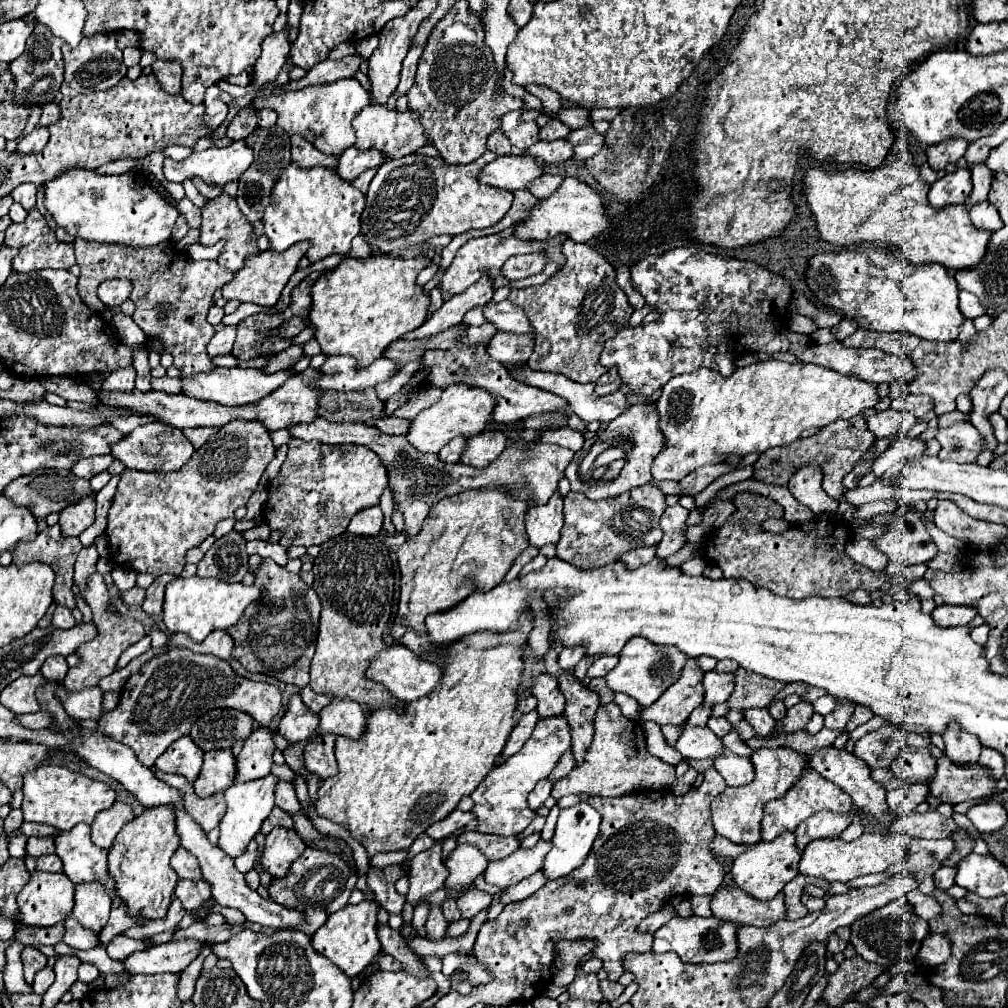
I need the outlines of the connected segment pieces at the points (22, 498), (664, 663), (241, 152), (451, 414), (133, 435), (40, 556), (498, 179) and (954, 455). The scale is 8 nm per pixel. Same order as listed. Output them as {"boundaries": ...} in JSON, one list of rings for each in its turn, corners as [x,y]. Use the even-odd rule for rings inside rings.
{"boundaries":[[[[38,470],[38,472],[30,472],[26,476],[20,476],[20,478],[12,480],[4,488],[6,498],[10,498],[16,506],[30,508],[30,512],[36,518],[44,518],[50,512],[64,510],[68,504],[78,500],[78,496],[84,496],[84,492],[90,492],[90,482],[76,478],[70,470]]],[[[634,636],[622,648],[618,666],[606,674],[606,682],[610,690],[632,696],[634,700],[638,700],[640,706],[650,706],[664,694],[666,688],[670,688],[680,678],[686,660],[688,656],[674,646],[658,646],[646,638]]],[[[234,140],[224,148],[208,148],[194,152],[186,160],[164,160],[164,178],[168,182],[184,182],[186,178],[200,176],[206,184],[224,186],[238,180],[252,164],[254,150],[246,140]]],[[[452,384],[444,390],[442,398],[430,406],[428,410],[420,412],[410,426],[408,440],[420,450],[420,452],[438,452],[442,446],[446,446],[454,436],[478,436],[484,432],[488,420],[492,418],[496,398],[486,392],[484,388],[468,386],[468,384]]],[[[152,422],[146,426],[138,426],[130,434],[126,434],[120,442],[112,444],[112,454],[124,462],[130,470],[146,470],[146,472],[172,472],[180,470],[192,456],[194,446],[186,440],[182,430],[170,428],[162,422]]],[[[56,524],[56,526],[46,526],[30,544],[18,544],[12,556],[14,564],[46,562],[56,572],[54,602],[74,608],[76,600],[72,594],[72,584],[74,584],[72,574],[80,550],[82,550],[80,540],[64,536],[60,532],[60,526]]],[[[506,154],[506,156],[500,156],[494,162],[490,162],[480,172],[480,178],[488,186],[496,186],[496,188],[514,192],[514,190],[526,190],[542,174],[544,174],[544,170],[536,162],[536,158]]],[[[970,420],[954,422],[948,428],[940,428],[936,434],[942,450],[938,454],[940,460],[954,460],[958,464],[976,462],[978,454],[984,448],[984,438],[974,428]]]]}

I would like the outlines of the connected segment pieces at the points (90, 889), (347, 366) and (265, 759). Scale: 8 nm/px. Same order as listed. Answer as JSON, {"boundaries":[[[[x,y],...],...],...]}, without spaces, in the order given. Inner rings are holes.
{"boundaries":[[[[78,884],[76,886],[76,906],[72,916],[88,930],[98,934],[108,922],[110,896],[100,884]]],[[[328,356],[320,372],[324,372],[324,378],[320,380],[318,388],[350,392],[352,388],[368,390],[380,382],[390,380],[396,376],[396,372],[400,372],[400,366],[398,362],[384,356],[368,368],[356,366],[356,360],[350,356]]],[[[258,728],[250,734],[240,756],[236,758],[236,782],[256,780],[270,774],[270,768],[274,764],[272,754],[276,750],[274,734],[276,732],[268,728]]]]}

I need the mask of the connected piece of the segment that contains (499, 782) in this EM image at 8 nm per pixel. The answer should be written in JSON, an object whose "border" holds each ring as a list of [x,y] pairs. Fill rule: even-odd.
{"border":[[[566,714],[542,718],[536,724],[530,740],[526,740],[526,744],[522,746],[522,750],[510,756],[504,764],[500,764],[500,768],[494,768],[470,794],[470,798],[474,800],[472,812],[478,818],[478,832],[498,834],[498,836],[520,834],[536,816],[536,812],[528,810],[526,806],[528,792],[540,780],[550,776],[550,772],[560,762],[562,754],[570,750],[570,746],[572,746],[572,736],[570,736],[570,724],[568,724]]]}

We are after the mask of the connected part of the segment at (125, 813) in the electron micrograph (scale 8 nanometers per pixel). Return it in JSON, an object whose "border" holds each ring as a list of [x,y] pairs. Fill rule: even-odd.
{"border":[[[116,802],[114,808],[98,814],[92,822],[92,842],[100,848],[110,848],[116,834],[122,830],[122,826],[126,822],[130,822],[130,818],[134,818],[134,812],[128,804],[124,802]]]}

